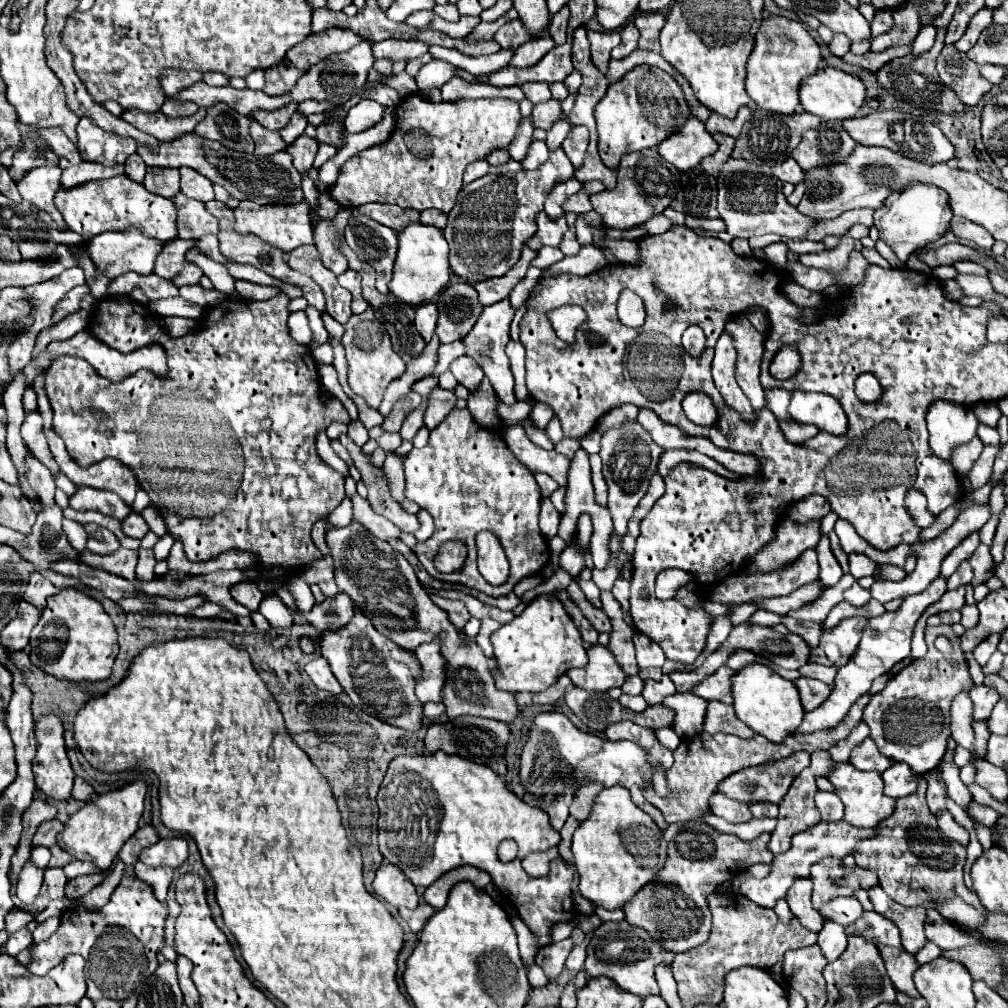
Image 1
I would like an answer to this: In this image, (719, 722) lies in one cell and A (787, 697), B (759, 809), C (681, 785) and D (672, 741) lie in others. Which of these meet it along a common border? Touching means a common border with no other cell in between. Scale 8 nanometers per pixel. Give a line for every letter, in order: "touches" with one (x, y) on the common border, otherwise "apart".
A: touches (743, 721)
B: apart
C: touches (730, 734)
D: apart

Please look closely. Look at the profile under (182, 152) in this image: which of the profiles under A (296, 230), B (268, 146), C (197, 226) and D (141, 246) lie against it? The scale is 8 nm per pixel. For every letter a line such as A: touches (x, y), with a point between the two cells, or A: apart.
A: touches (270, 203)
B: touches (268, 155)
C: apart
D: apart

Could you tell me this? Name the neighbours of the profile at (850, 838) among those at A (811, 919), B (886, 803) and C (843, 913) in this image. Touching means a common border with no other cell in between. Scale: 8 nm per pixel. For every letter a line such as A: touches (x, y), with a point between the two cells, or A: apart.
A: touches (792, 882)
B: touches (858, 825)
C: apart

